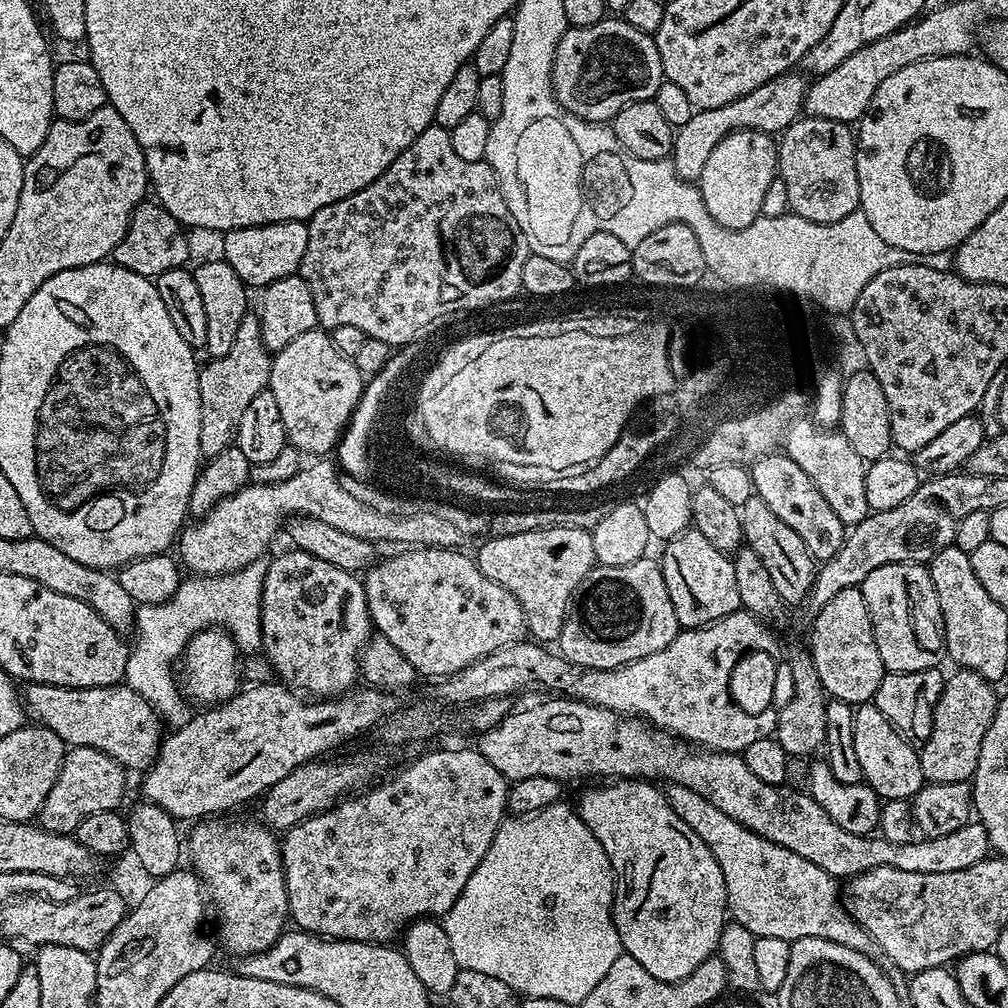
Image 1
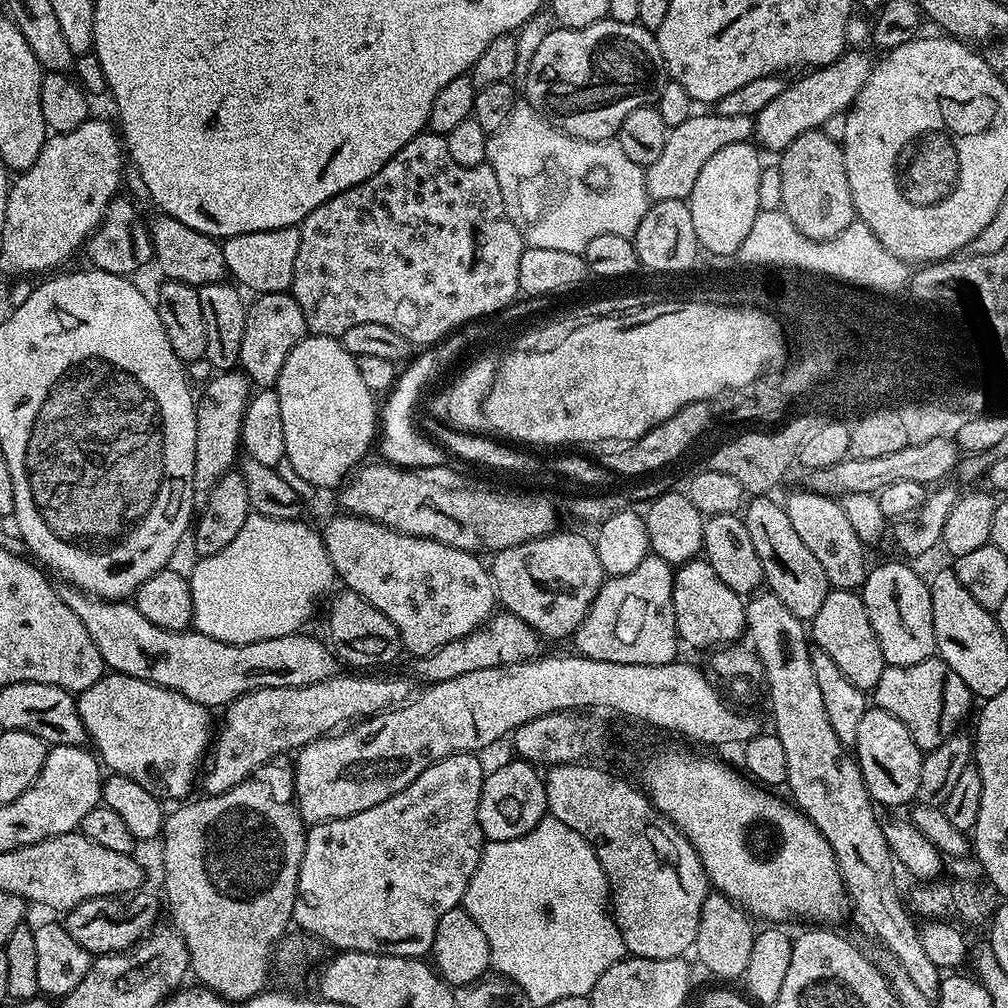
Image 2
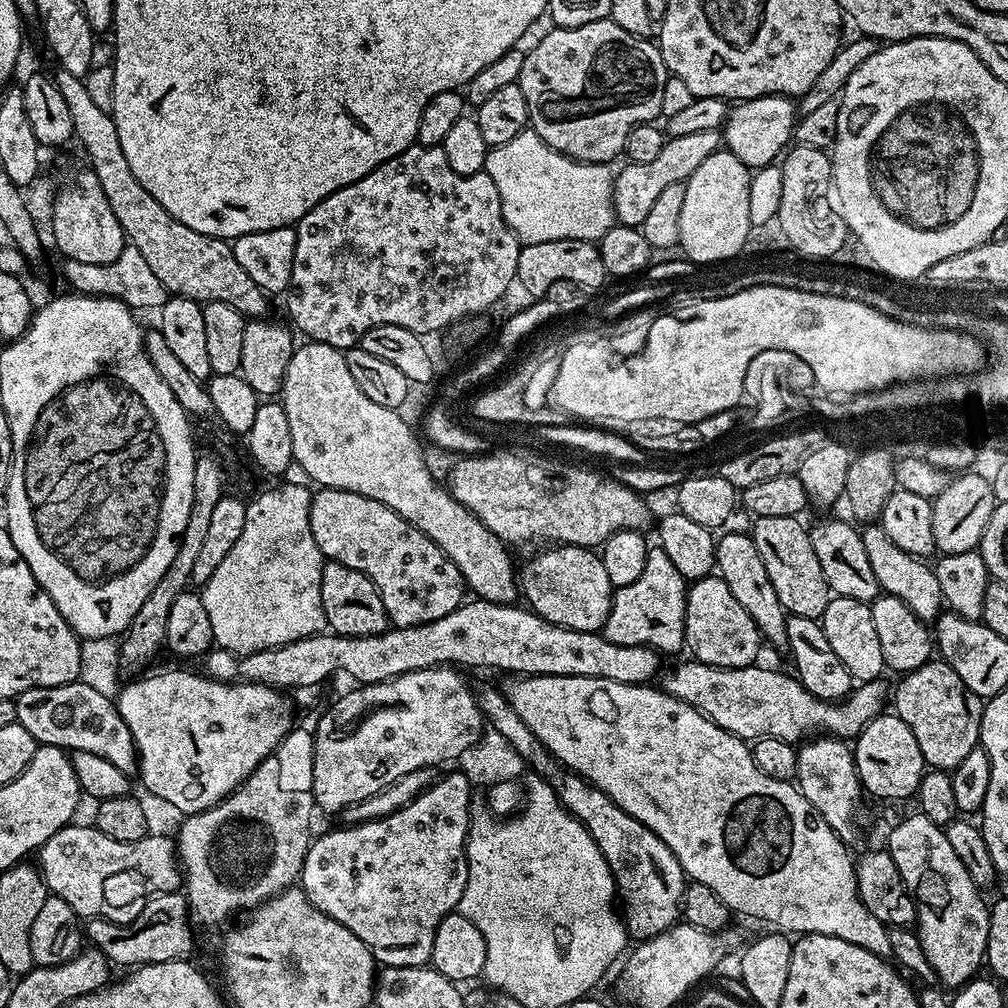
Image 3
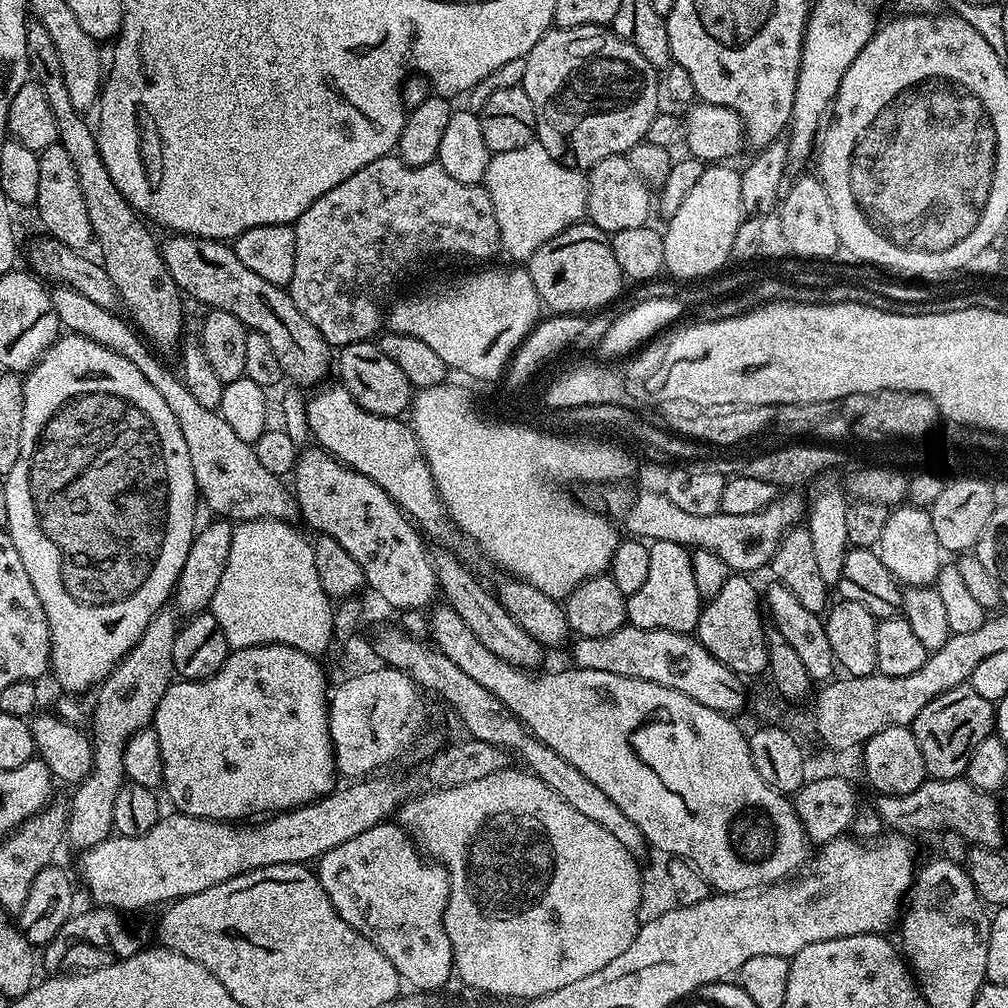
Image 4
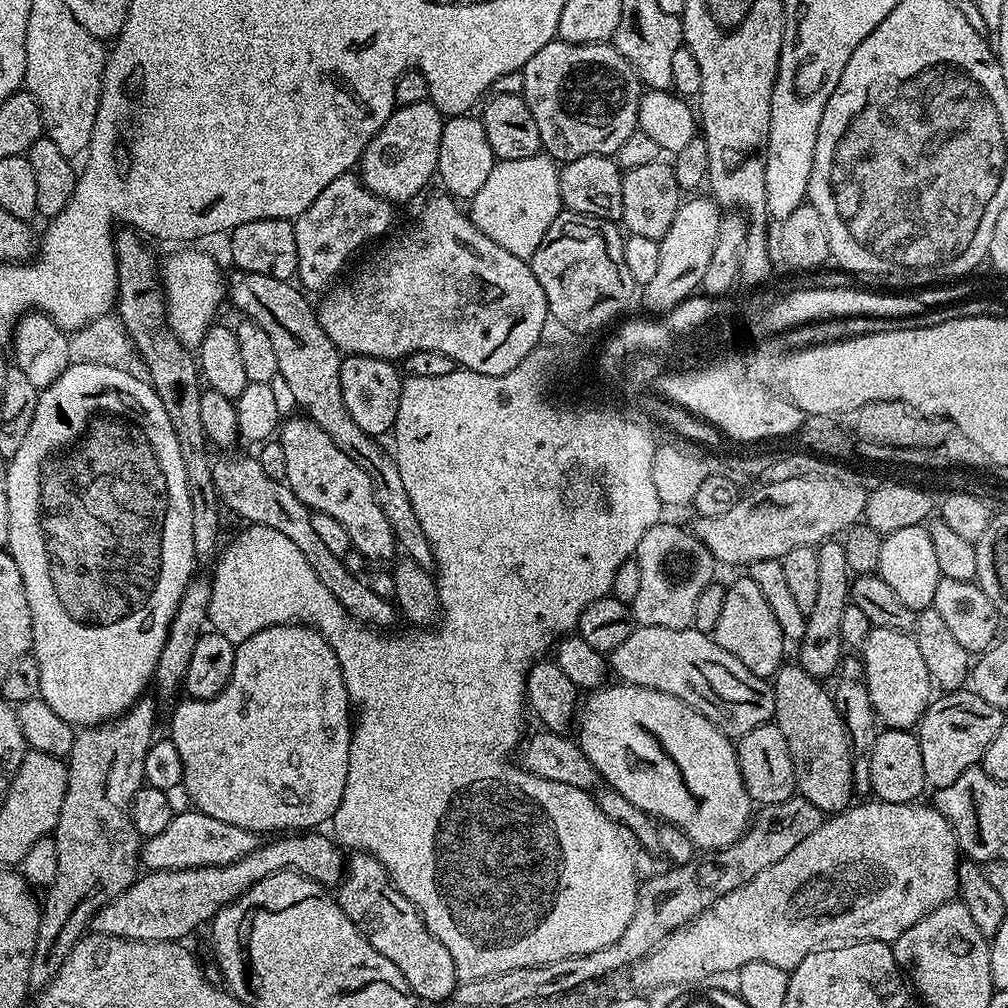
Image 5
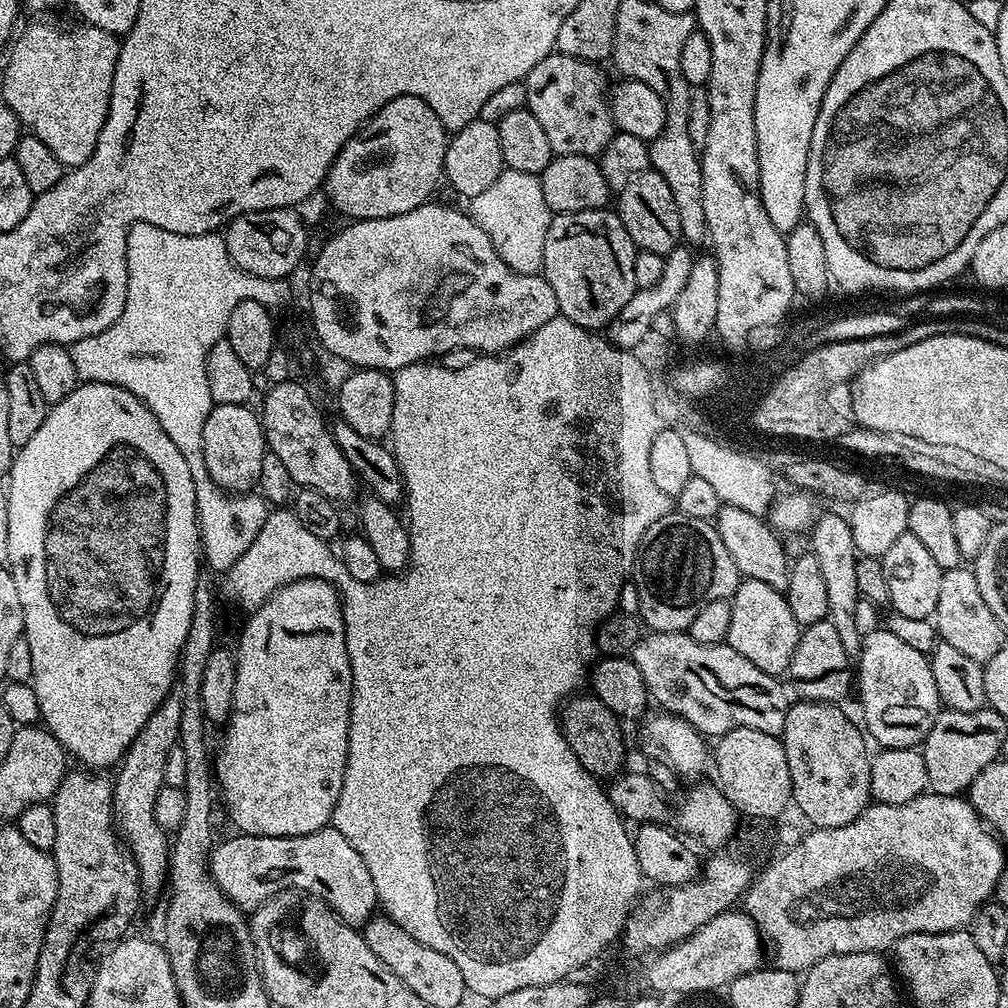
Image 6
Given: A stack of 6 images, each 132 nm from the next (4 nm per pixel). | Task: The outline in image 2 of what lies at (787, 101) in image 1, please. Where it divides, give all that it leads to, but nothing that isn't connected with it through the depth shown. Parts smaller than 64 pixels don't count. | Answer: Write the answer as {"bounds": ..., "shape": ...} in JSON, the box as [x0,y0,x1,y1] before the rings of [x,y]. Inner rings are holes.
{"bounds":[644,110,754,201],"shape":[[[708,110],[705,116],[693,114],[682,122],[682,126],[671,129],[666,142],[666,150],[662,155],[647,165],[644,177],[646,190],[653,201],[687,200],[694,190],[694,182],[698,182],[698,174],[707,160],[718,154],[725,146],[734,146],[751,141],[754,136],[754,120],[750,116],[719,116],[715,110]]]}

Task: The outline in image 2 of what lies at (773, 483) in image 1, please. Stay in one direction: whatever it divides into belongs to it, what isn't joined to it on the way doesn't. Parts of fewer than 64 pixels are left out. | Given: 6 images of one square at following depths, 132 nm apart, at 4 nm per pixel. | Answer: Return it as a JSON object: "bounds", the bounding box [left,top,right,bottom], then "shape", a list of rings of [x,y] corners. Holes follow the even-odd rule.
{"bounds":[782,491,870,589],"shape":[[[799,491],[790,493],[782,500],[786,514],[790,514],[794,531],[802,537],[802,543],[810,549],[814,558],[818,558],[833,589],[859,589],[870,571],[869,565],[864,565],[866,545],[858,538],[858,534],[854,534],[854,526],[850,526],[846,514],[842,514],[839,499],[822,496],[817,492]]]}

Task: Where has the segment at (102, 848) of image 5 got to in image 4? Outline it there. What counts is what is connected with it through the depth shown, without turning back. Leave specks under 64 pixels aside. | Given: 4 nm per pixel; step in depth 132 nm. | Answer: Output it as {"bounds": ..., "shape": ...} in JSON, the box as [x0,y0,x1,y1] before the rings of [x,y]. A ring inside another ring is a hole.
{"bounds":[66,606,178,850],"shape":[[[165,606],[146,626],[142,638],[131,648],[124,657],[112,668],[111,674],[100,681],[96,696],[96,709],[91,709],[92,728],[90,727],[90,739],[92,742],[92,769],[90,774],[80,784],[75,785],[76,792],[70,799],[68,809],[68,830],[66,833],[67,843],[73,844],[79,850],[87,850],[98,846],[113,835],[114,829],[112,819],[114,818],[114,798],[118,798],[118,790],[126,782],[124,774],[124,746],[129,738],[138,730],[149,727],[155,721],[156,707],[162,702],[162,694],[174,682],[174,669],[172,659],[174,658],[174,638],[178,631],[178,616],[171,607]]]}

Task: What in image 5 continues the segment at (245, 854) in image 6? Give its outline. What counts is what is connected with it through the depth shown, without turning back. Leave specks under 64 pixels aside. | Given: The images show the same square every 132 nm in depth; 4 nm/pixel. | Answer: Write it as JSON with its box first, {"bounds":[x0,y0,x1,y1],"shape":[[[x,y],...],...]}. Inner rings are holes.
{"bounds":[90,830,346,942],"shape":[[[308,830],[303,834],[284,834],[279,838],[272,838],[269,842],[261,843],[260,847],[255,848],[246,858],[238,862],[230,862],[222,866],[206,866],[205,868],[187,868],[186,870],[160,870],[154,872],[145,871],[137,878],[125,892],[118,894],[118,898],[111,900],[104,908],[99,908],[92,916],[90,925],[91,931],[98,936],[117,936],[123,940],[137,940],[138,942],[173,942],[183,941],[183,936],[188,936],[199,924],[207,925],[215,916],[218,910],[235,904],[237,898],[245,892],[254,882],[266,878],[275,872],[294,871],[300,872],[304,876],[309,876],[311,880],[317,880],[319,884],[325,886],[339,885],[344,879],[346,867],[346,856],[338,847],[335,839],[327,840],[316,830]]]}

